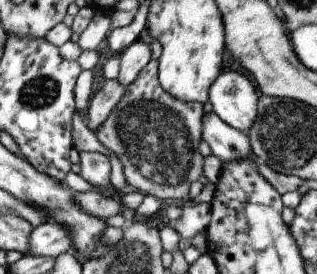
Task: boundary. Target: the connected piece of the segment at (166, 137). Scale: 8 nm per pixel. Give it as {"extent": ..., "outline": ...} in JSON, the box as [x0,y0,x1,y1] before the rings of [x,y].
{"extent":[97,60,204,200],"outline":[[[151,60],[135,81],[125,88],[123,98],[107,116],[107,120],[97,130],[97,139],[103,146],[115,154],[123,165],[123,174],[127,183],[141,194],[151,195],[159,200],[168,198],[187,200],[193,182],[197,182],[204,174],[204,157],[199,152],[199,142],[202,140],[203,105],[181,102],[165,92],[159,84],[158,60]]]}

